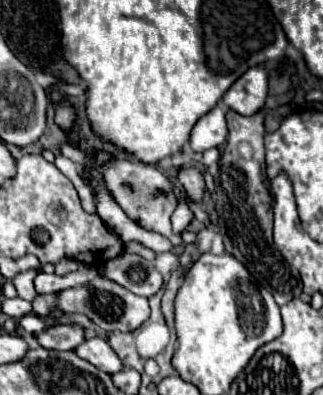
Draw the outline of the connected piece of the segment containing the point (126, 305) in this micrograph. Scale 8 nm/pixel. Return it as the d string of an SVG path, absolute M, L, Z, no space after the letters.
M98 274L94 280L90 280L84 286L68 288L68 290L56 292L56 294L38 294L32 300L32 312L36 316L40 316L40 318L46 318L48 312L54 306L60 306L64 312L82 314L82 316L90 318L94 324L98 324L100 328L108 330L108 332L112 332L112 330L132 332L138 326L142 326L142 322L146 322L146 318L150 316L150 306L148 306L148 300L146 298L132 294L130 290L126 290L124 286L120 286L120 284L104 278L102 274Z

